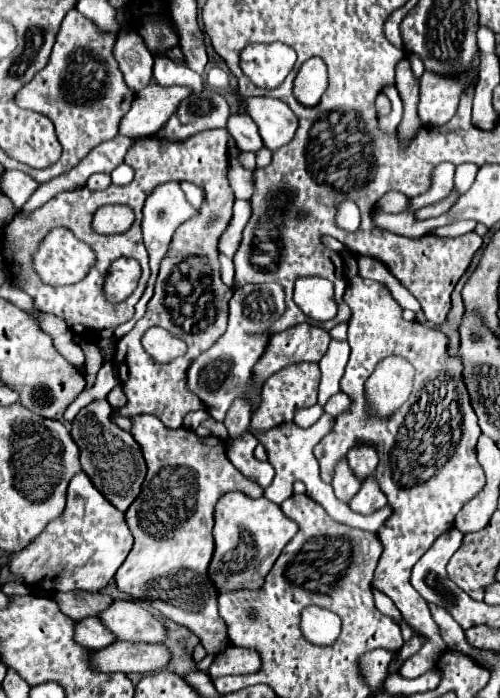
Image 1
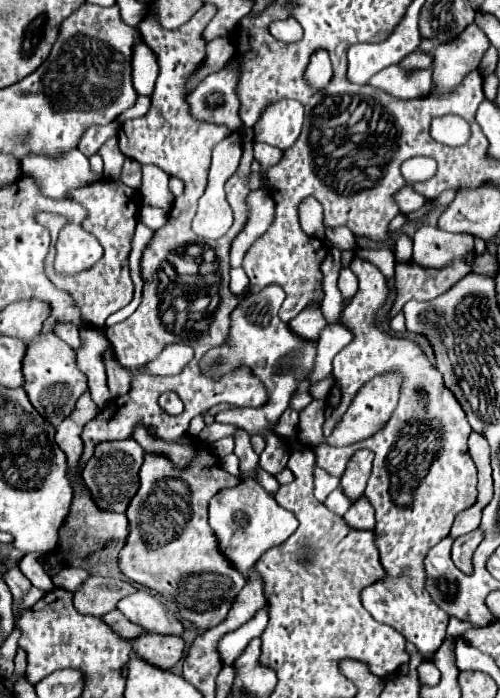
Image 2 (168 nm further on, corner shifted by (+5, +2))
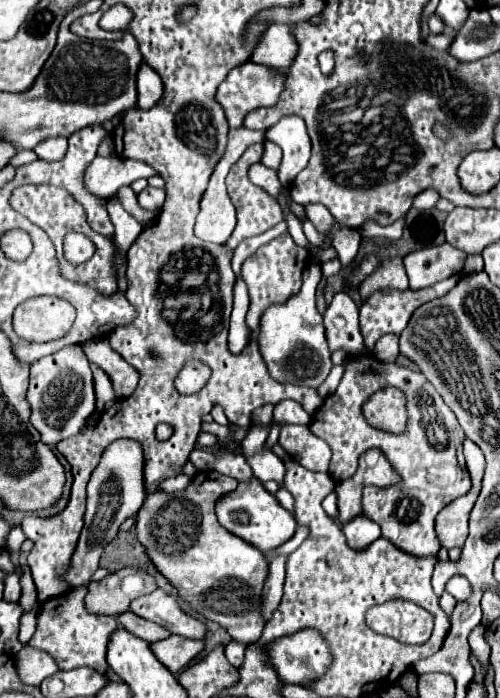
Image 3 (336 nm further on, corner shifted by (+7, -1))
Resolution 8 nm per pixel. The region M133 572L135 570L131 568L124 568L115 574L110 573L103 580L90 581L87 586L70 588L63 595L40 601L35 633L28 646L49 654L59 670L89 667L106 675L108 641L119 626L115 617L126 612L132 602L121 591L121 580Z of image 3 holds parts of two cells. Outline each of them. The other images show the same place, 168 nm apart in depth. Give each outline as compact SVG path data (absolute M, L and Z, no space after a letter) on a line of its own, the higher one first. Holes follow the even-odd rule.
M124 568L105 576L103 580L90 581L84 598L85 609L91 614L118 616L126 612L132 599L121 591L121 580L135 570Z
M82 585L70 588L63 595L40 601L35 633L28 646L49 654L57 663L59 670L89 667L106 675L108 641L119 624L114 616L89 613L84 605L86 595L87 586Z

